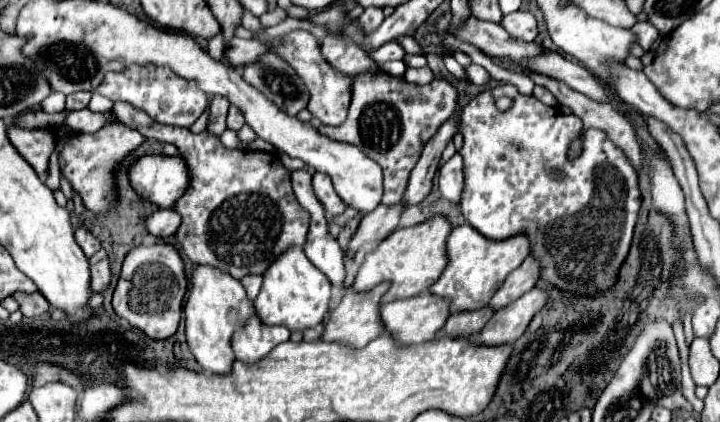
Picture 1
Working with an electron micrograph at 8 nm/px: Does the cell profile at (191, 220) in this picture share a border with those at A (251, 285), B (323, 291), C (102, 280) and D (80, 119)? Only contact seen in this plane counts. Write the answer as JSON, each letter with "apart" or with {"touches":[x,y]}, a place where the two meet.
{"A":{"touches":[250,274]},"B":{"touches":[279,255]},"C":"apart","D":{"touches":[115,114]}}

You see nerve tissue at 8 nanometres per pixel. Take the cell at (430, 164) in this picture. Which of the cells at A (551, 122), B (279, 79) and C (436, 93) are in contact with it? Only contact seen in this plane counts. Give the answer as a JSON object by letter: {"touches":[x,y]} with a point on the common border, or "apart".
{"A":{"touches":[459,121]},"B":"apart","C":{"touches":[420,156]}}

